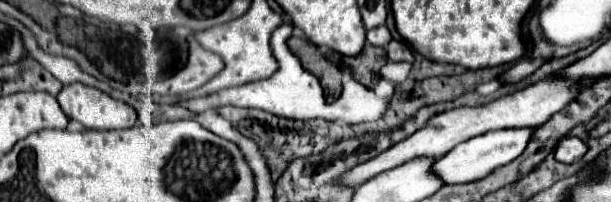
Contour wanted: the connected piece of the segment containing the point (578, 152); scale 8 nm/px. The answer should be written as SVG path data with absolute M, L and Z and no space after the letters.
M564 138L564 140L558 144L554 156L558 158L558 162L572 164L572 162L580 160L580 158L586 154L586 150L588 150L588 148L586 148L586 144L584 144L580 138Z

